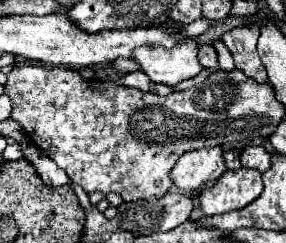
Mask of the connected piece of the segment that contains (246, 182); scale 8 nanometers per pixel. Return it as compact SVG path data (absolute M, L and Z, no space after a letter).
M240 167L236 171L226 171L210 189L204 189L198 195L200 209L204 215L220 215L228 211L244 209L252 203L264 189L262 173L254 169Z

